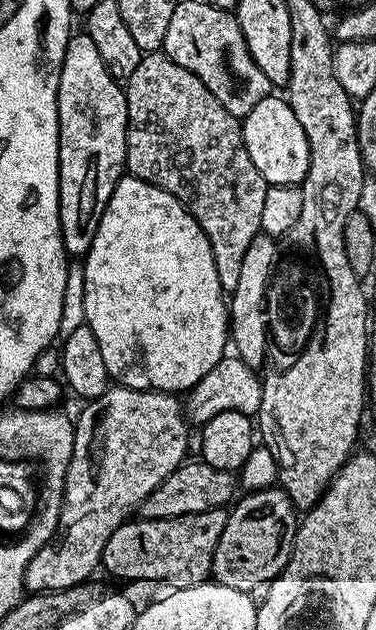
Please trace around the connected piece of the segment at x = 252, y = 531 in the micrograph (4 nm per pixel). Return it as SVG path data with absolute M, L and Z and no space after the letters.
M282 487L257 489L243 496L247 497L241 498L242 496L240 496L230 506L225 531L221 531L221 539L217 543L217 551L213 555L211 577L225 587L233 587L243 593L250 593L253 587L257 587L257 583L274 581L277 574L285 567L285 563L289 563L295 546L297 510Z

